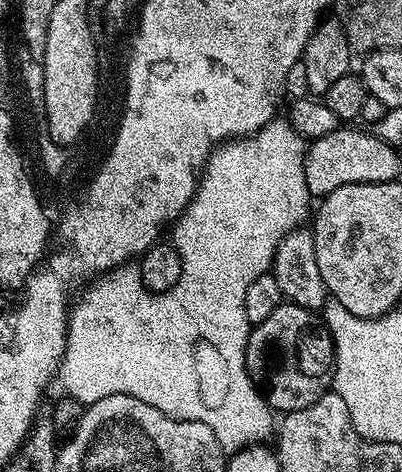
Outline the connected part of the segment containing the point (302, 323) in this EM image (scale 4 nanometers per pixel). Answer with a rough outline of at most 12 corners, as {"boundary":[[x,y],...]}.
{"boundary":[[312,309],[252,326],[249,377],[284,415],[333,384],[334,343]]}

